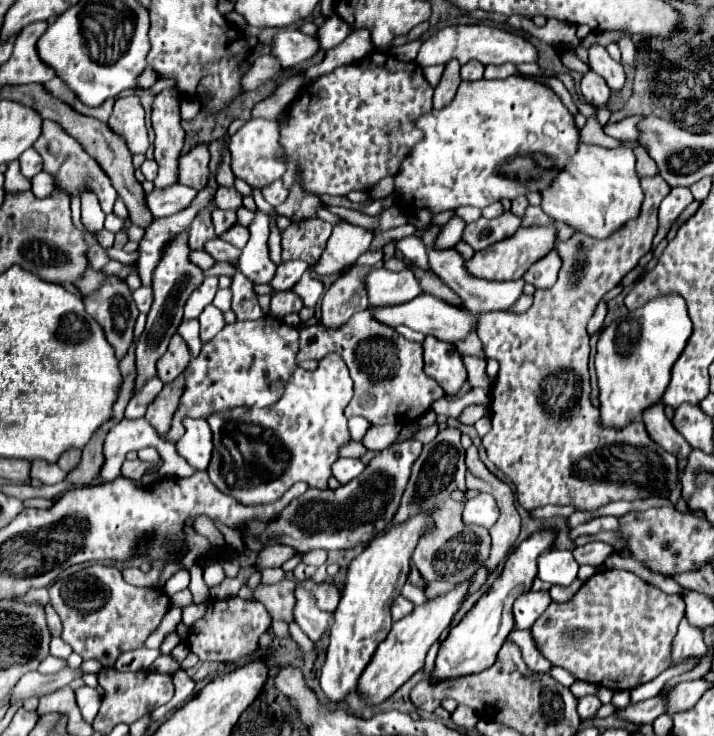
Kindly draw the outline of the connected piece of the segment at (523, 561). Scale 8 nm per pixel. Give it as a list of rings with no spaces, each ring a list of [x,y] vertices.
[[[538,531],[538,533],[530,535],[526,541],[522,541],[514,553],[510,553],[500,577],[474,603],[474,607],[462,617],[462,621],[450,629],[448,637],[442,641],[438,657],[436,657],[436,665],[430,673],[432,685],[436,685],[444,679],[458,679],[458,677],[482,673],[496,663],[496,655],[498,655],[506,635],[514,629],[512,605],[518,595],[530,591],[532,581],[536,577],[536,561],[544,551],[550,549],[552,541],[554,541],[554,535],[550,531]]]

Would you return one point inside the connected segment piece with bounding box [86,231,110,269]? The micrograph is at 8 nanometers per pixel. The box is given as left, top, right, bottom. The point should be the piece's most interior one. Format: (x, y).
(98, 257)

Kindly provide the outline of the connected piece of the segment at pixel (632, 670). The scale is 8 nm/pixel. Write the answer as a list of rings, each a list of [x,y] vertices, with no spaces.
[[[602,569],[568,603],[552,601],[530,631],[538,651],[552,665],[570,671],[580,681],[630,691],[672,665],[672,641],[682,617],[680,595],[668,595],[630,571]]]

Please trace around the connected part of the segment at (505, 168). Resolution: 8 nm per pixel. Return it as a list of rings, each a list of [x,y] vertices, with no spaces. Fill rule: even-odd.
[[[512,75],[502,81],[464,81],[448,107],[422,115],[416,127],[424,133],[424,139],[410,151],[396,175],[398,203],[404,211],[408,211],[408,203],[414,209],[428,207],[432,213],[462,205],[484,209],[502,197],[516,199],[530,191],[542,191],[564,171],[582,143],[580,129],[560,97],[544,83],[524,79],[522,75]]]

